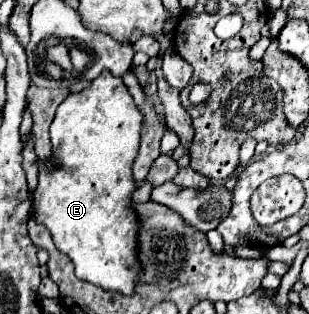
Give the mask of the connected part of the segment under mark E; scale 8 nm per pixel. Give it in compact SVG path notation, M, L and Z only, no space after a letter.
M108 71L100 73L86 89L70 93L70 97L64 99L56 109L56 117L50 125L54 165L50 167L46 161L36 159L38 185L30 193L34 221L44 225L50 231L56 249L72 259L76 277L122 295L132 295L140 277L144 275L144 265L138 253L140 217L136 217L132 207L132 193L136 191L132 165L140 149L142 125L144 117L128 93L124 81Z

